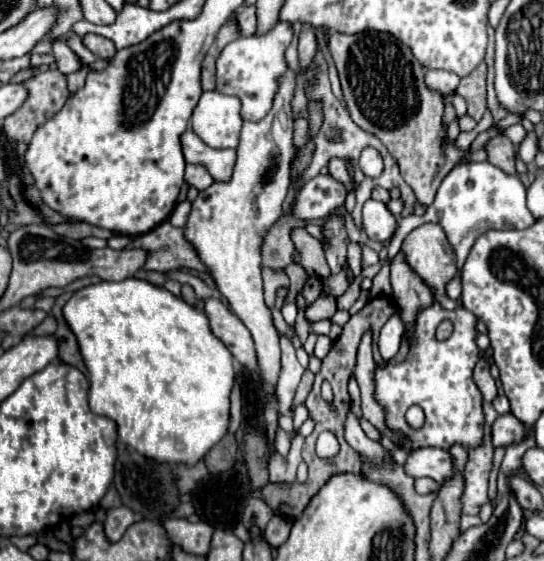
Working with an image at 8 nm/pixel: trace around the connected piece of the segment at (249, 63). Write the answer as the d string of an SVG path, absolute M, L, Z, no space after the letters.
M275 24L269 32L265 34L253 34L253 36L241 36L227 44L219 58L217 58L217 92L221 94L231 94L241 100L241 118L243 120L253 120L259 122L263 120L271 108L273 100L279 92L279 78L287 72L287 60L285 60L285 50L293 38L291 24Z

